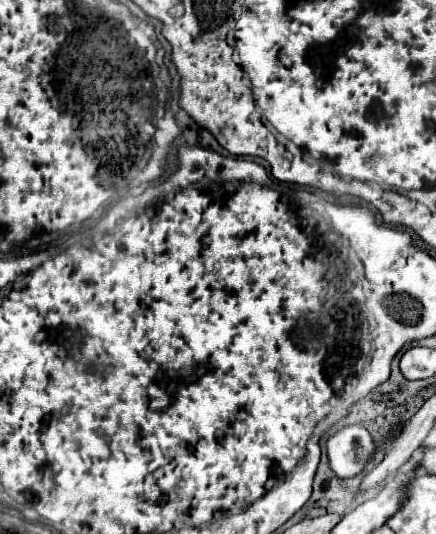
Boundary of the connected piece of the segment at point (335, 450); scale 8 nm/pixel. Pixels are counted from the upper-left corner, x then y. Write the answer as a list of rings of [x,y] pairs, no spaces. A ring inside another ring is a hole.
[[[351,424],[329,436],[327,452],[331,470],[339,478],[351,478],[363,470],[367,460],[371,460],[375,444],[363,426]]]

